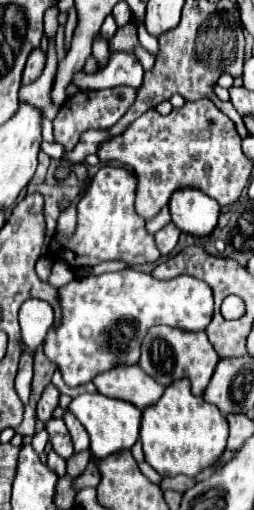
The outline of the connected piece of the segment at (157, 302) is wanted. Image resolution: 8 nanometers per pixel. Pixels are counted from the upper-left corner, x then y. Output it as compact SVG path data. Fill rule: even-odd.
M125 268L121 272L75 278L65 284L59 288L59 308L61 322L49 328L43 350L61 370L65 384L75 388L119 364L137 364L141 342L155 324L205 330L213 318L213 292L205 282L191 276L157 280L149 272Z

